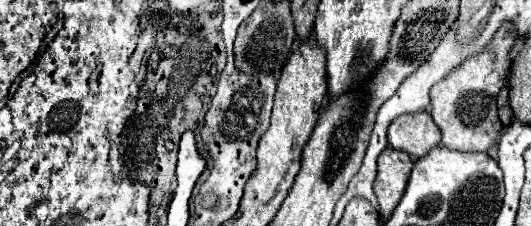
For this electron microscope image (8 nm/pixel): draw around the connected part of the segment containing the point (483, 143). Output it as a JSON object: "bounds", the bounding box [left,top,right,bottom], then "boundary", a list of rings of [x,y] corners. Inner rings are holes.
{"bounds":[431,24,515,152],"boundary":[[[505,24],[493,42],[477,56],[467,58],[455,72],[433,86],[431,116],[443,132],[443,146],[459,152],[487,152],[497,144],[503,128],[497,116],[497,94],[505,86],[505,72],[511,64],[511,50],[515,46],[515,32]]]}

